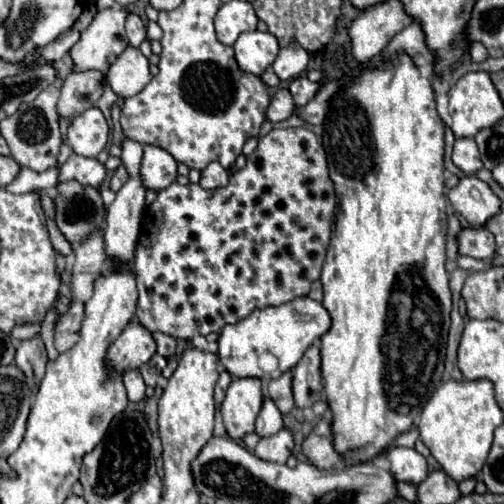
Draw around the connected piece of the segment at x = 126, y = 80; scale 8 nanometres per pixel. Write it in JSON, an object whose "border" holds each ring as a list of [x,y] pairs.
{"border":[[[128,47],[110,67],[108,75],[108,85],[112,87],[112,91],[124,99],[140,93],[150,81],[152,81],[152,73],[150,73],[150,63],[148,59],[142,55],[140,49],[136,47]]]}

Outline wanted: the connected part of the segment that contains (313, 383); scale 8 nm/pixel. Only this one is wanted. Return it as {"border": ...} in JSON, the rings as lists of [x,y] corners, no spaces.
{"border":[[[308,347],[300,363],[292,369],[292,389],[298,407],[310,407],[322,399],[322,375],[320,375],[320,349]]]}

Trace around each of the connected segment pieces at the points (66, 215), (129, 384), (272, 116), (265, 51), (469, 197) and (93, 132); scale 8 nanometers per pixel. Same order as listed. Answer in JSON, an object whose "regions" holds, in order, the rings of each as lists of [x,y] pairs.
{"regions":[[[[78,181],[60,183],[54,203],[56,223],[70,243],[82,241],[104,223],[102,197],[94,187],[82,187]]],[[[138,369],[126,371],[126,373],[122,375],[122,381],[124,381],[124,385],[126,385],[128,399],[130,399],[132,403],[144,401],[144,397],[146,397],[146,395],[144,395],[144,389],[146,389],[146,385],[144,385],[144,379],[142,379],[142,375],[140,375]]],[[[280,87],[280,89],[274,91],[274,97],[272,97],[270,107],[266,111],[266,119],[274,121],[274,123],[276,121],[284,121],[294,113],[294,109],[296,109],[296,105],[292,103],[290,91],[286,87]]],[[[262,31],[242,33],[234,43],[234,53],[240,69],[252,75],[262,75],[274,63],[278,51],[278,39],[272,33]]],[[[462,177],[460,183],[448,191],[448,201],[456,213],[466,217],[470,227],[482,227],[500,211],[500,199],[478,177]]],[[[98,107],[86,109],[68,127],[68,145],[76,155],[96,157],[108,143],[110,127]]]]}

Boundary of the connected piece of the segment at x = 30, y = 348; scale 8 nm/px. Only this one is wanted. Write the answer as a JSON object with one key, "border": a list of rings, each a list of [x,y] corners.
{"border":[[[40,337],[22,341],[22,345],[16,349],[16,367],[24,371],[24,377],[28,379],[28,387],[32,393],[36,393],[36,387],[40,387],[40,379],[44,379],[46,363],[46,349]]]}

